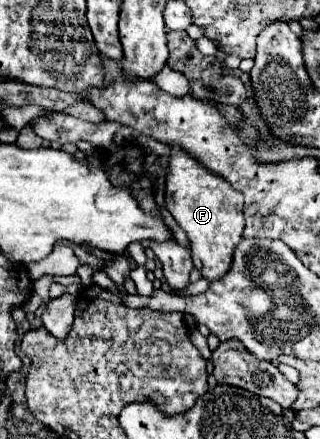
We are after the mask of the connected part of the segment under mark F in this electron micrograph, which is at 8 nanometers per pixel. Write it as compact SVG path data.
M170 145L170 151L172 155L166 169L166 207L192 241L194 267L208 281L216 281L232 265L232 251L242 239L242 197L238 191L232 191L232 185L224 177L206 171L180 145Z

